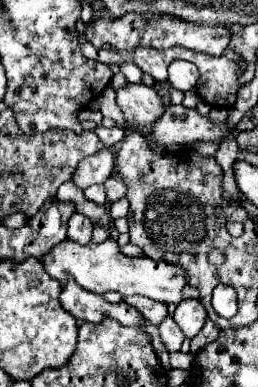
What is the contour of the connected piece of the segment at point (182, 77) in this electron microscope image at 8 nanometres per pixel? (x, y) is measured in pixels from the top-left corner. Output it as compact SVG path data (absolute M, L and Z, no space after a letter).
M173 60L169 66L169 82L173 88L181 90L181 92L189 92L195 90L199 80L199 70L195 64L187 62L187 60Z

